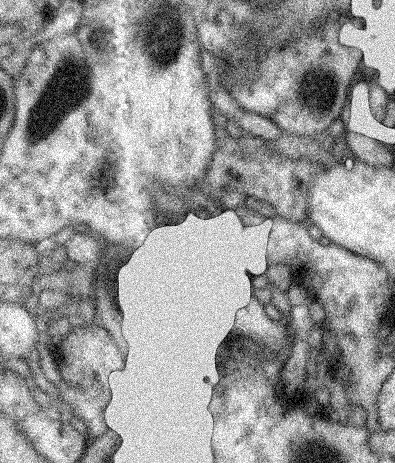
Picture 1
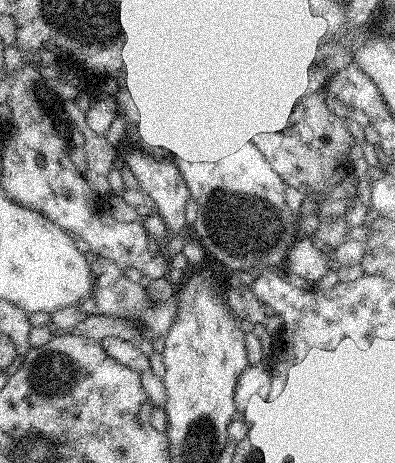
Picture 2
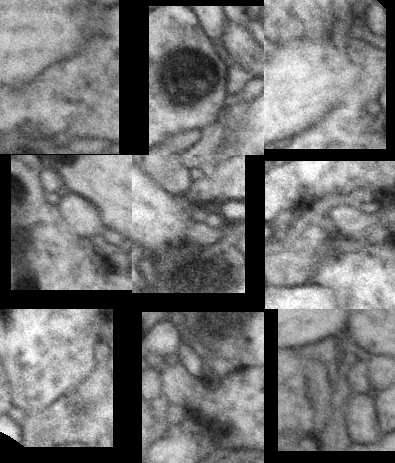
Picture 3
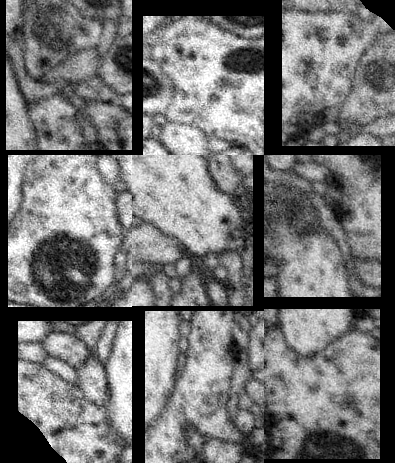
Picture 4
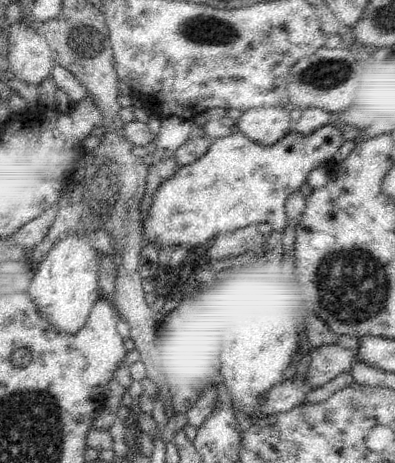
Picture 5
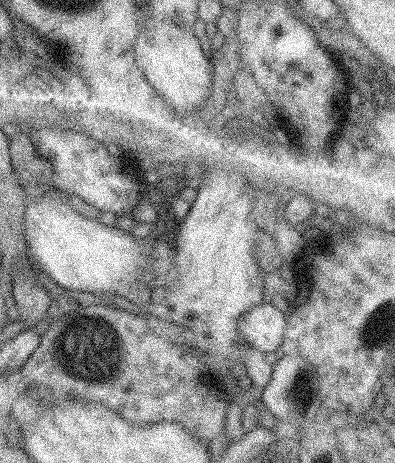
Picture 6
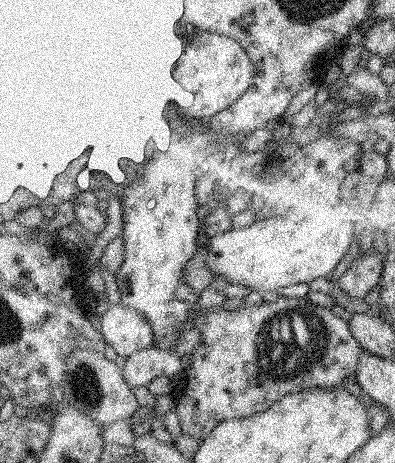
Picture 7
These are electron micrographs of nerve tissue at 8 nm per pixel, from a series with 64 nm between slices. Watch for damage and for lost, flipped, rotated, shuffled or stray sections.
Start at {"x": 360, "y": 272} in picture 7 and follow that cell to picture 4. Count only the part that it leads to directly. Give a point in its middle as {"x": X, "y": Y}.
{"x": 74, "y": 350}

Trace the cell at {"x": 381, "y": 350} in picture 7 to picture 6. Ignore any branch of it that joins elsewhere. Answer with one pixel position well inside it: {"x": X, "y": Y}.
{"x": 11, "y": 355}

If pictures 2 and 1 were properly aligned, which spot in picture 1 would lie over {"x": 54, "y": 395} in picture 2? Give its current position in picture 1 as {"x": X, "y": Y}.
{"x": 307, "y": 66}

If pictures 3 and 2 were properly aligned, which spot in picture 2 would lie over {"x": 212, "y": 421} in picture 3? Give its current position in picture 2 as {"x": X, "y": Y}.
{"x": 349, "y": 181}

